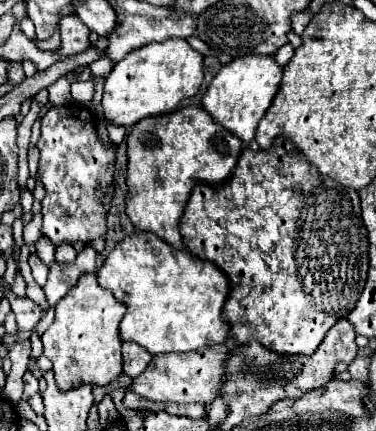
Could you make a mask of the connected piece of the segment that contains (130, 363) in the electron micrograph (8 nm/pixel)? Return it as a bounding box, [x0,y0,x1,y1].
[123,343,153,377]

